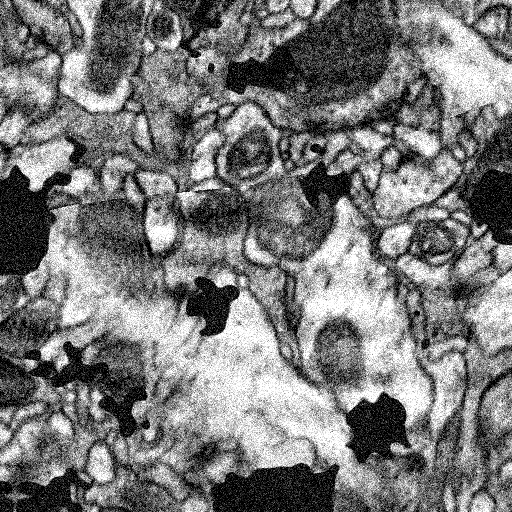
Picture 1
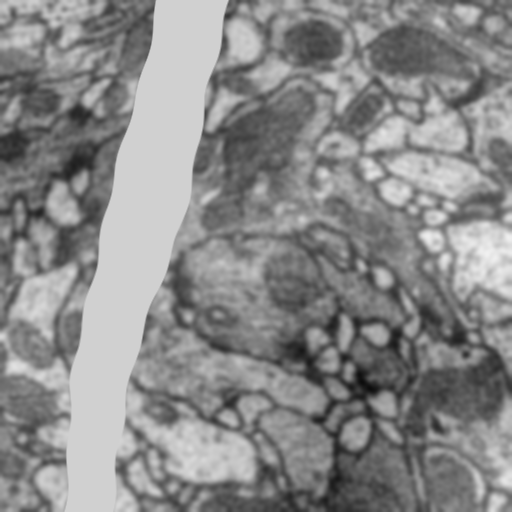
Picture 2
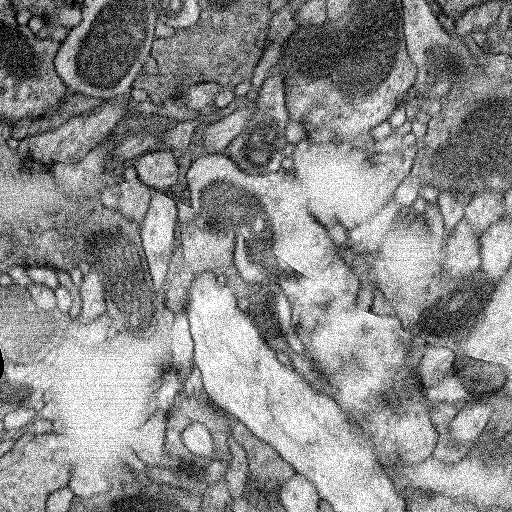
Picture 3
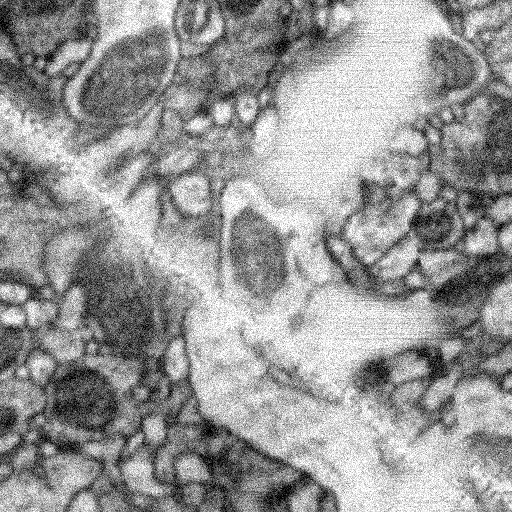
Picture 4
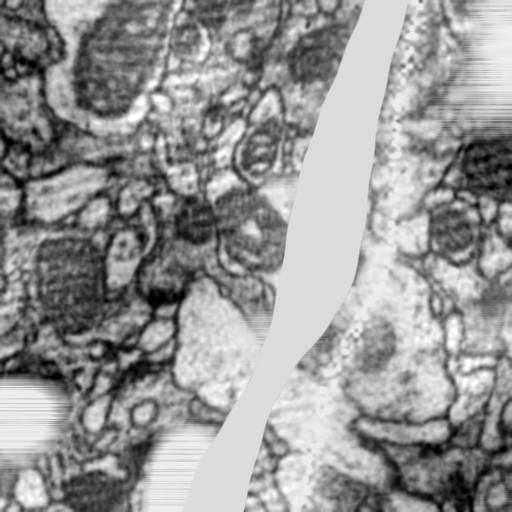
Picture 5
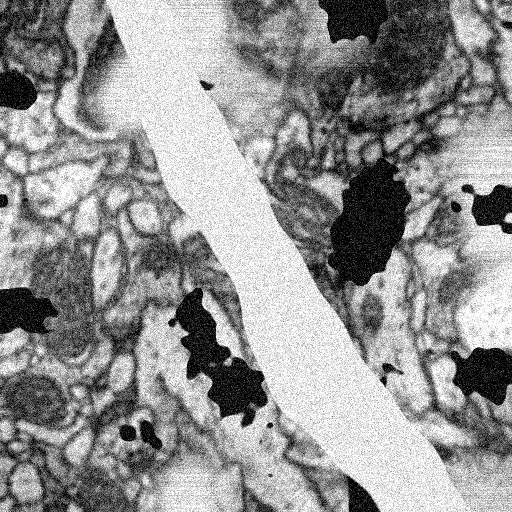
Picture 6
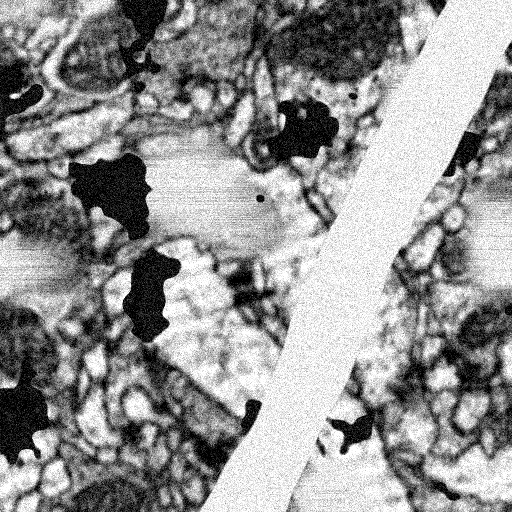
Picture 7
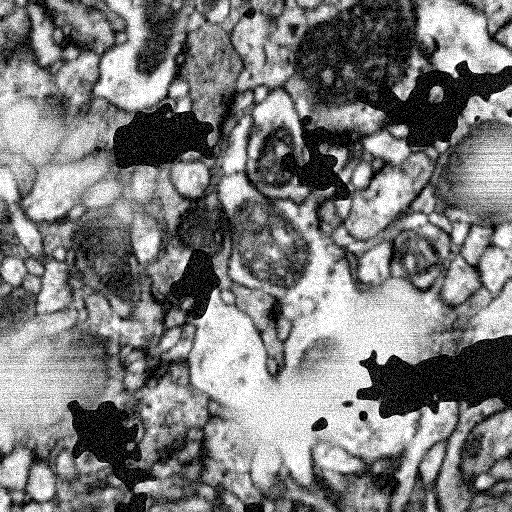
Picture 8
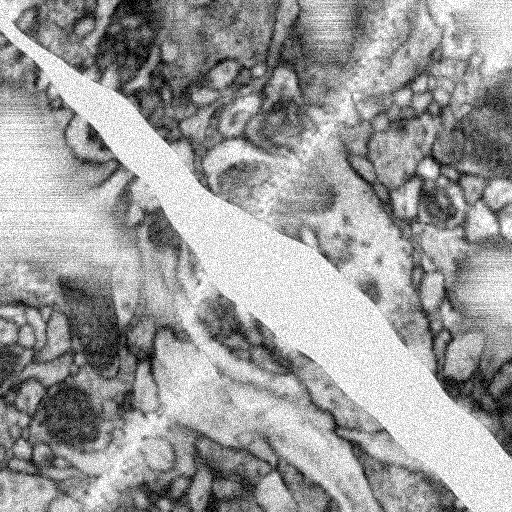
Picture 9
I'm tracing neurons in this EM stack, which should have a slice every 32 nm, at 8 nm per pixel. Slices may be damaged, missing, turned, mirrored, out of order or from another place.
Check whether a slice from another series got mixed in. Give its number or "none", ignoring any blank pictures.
2

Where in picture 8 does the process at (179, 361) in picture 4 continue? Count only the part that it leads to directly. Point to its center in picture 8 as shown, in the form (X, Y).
(170, 337)

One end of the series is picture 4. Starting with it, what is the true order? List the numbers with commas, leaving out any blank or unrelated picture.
4, 7, 3, 9, 6, 5, 1, 8

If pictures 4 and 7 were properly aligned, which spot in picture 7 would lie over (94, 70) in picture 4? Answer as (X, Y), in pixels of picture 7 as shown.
(71, 46)

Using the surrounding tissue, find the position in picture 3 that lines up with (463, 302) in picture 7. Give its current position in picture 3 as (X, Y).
(425, 283)

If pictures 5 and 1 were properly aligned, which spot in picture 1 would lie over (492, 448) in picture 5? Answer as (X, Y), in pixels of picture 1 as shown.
(474, 457)

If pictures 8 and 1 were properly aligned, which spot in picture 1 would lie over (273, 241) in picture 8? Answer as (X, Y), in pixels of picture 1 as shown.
(296, 207)

